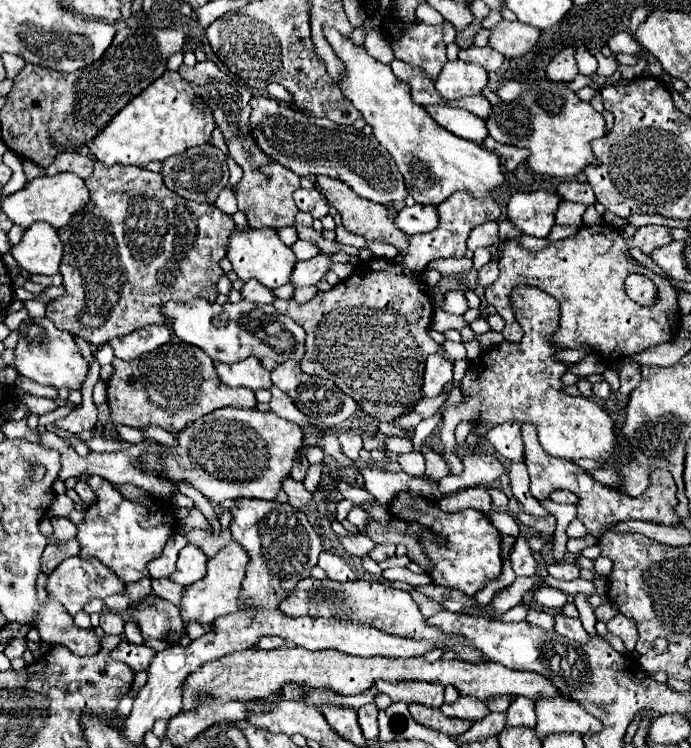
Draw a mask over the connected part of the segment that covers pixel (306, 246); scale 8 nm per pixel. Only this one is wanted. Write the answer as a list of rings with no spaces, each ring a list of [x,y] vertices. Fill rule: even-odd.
[[[301,239],[296,241],[296,244],[292,246],[292,250],[294,250],[294,254],[296,254],[297,261],[309,260],[319,252],[319,248],[312,242]]]

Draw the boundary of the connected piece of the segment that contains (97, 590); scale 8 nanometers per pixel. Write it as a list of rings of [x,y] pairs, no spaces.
[[[80,556],[74,558],[66,558],[50,576],[46,582],[46,592],[48,596],[56,598],[70,616],[74,616],[76,612],[80,612],[84,608],[84,604],[92,598],[108,598],[112,594],[120,594],[124,592],[124,582],[118,580],[118,576],[112,576],[112,572],[108,568],[104,568],[102,564],[98,564],[98,560],[92,562],[84,562]]]

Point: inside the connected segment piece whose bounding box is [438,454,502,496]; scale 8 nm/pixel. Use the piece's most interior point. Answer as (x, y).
(478, 470)

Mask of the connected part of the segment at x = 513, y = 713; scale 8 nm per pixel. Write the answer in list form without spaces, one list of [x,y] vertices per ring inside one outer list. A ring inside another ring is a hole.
[[[514,698],[506,710],[506,728],[508,726],[526,726],[534,728],[534,700],[530,698]]]

